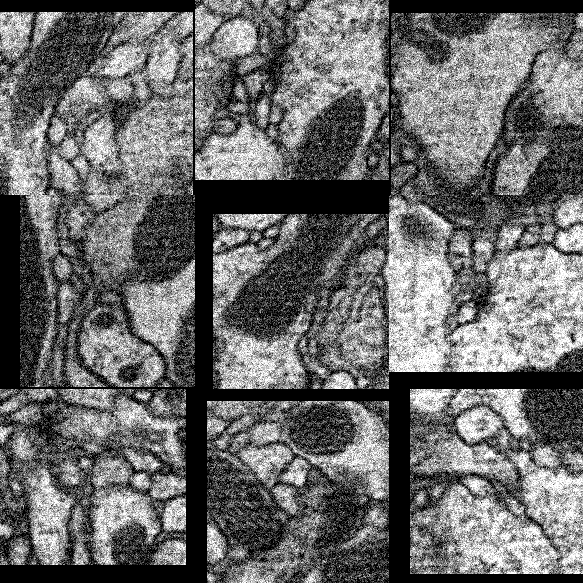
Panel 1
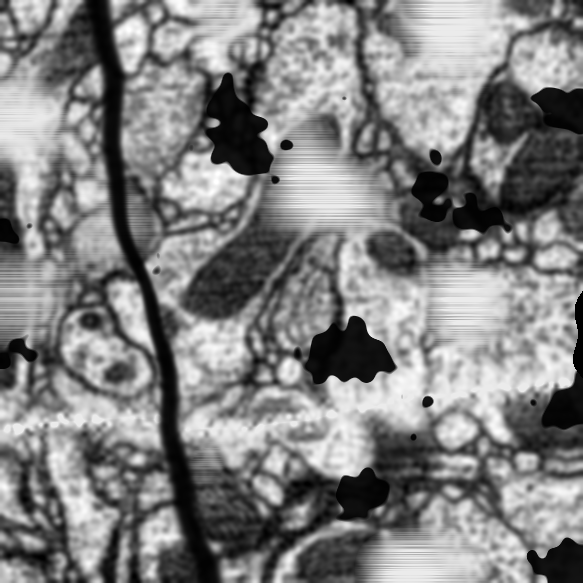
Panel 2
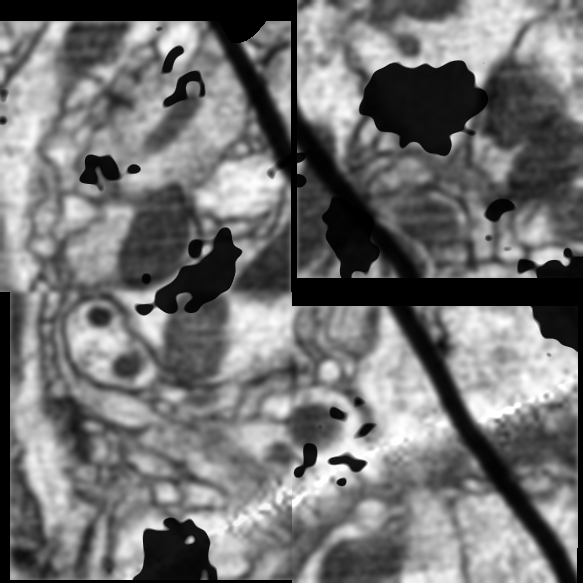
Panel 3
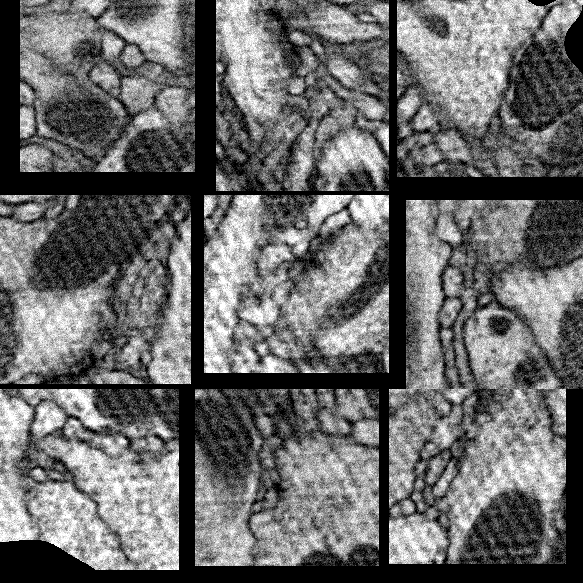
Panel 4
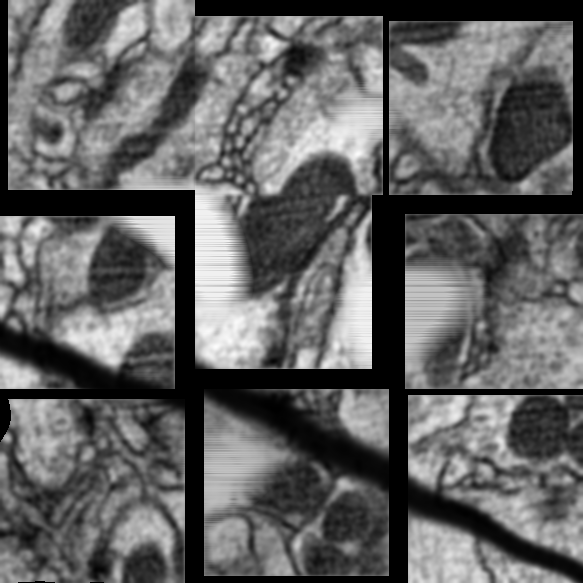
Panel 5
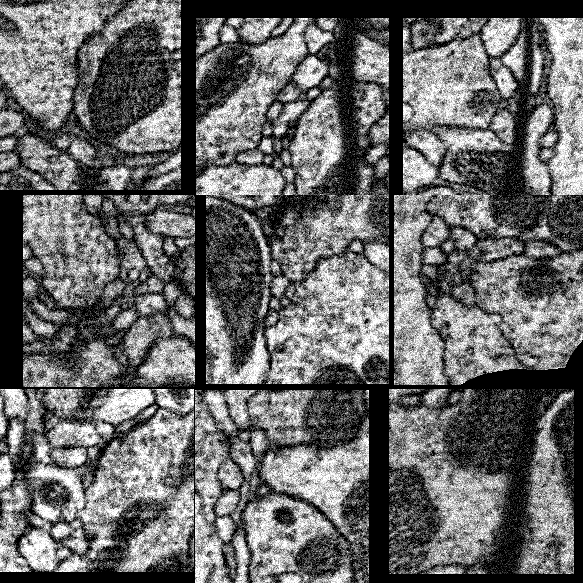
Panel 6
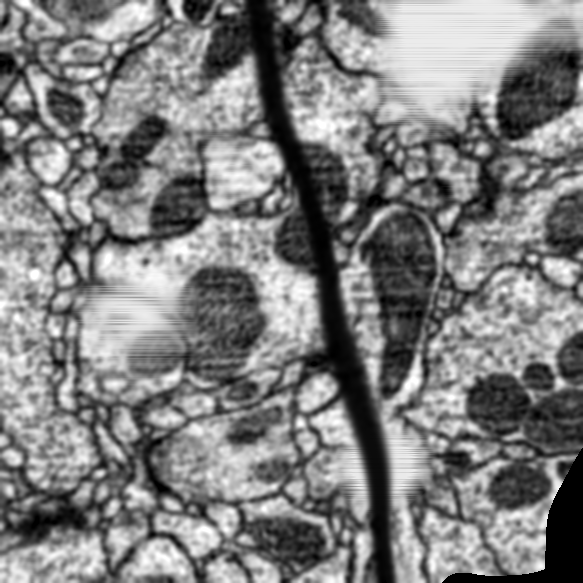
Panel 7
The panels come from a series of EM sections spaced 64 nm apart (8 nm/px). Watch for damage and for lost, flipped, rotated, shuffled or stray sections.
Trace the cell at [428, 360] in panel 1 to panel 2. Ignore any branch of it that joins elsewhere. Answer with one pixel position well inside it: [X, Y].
[382, 276]

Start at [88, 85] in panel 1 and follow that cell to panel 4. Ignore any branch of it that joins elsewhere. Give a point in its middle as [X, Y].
[276, 253]

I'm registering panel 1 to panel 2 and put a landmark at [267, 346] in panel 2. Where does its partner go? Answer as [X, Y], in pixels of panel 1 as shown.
[319, 361]

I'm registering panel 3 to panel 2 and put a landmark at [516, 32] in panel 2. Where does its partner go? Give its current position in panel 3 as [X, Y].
[524, 26]

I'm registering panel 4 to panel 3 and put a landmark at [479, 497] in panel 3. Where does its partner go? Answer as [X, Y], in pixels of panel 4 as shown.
[47, 488]

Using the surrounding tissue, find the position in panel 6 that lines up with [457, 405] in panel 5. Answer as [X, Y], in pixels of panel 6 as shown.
[254, 368]

